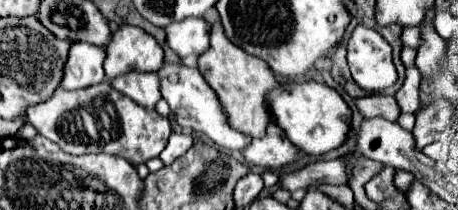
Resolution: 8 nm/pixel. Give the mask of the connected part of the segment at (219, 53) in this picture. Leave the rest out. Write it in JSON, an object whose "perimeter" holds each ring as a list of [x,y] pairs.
{"perimeter":[[[213,24],[211,30],[211,48],[201,54],[199,58],[199,72],[203,74],[203,78],[207,80],[209,86],[215,88],[229,122],[253,136],[253,138],[263,138],[267,124],[271,122],[271,114],[267,114],[267,102],[265,102],[265,94],[273,88],[279,86],[279,82],[275,80],[273,70],[269,70],[269,64],[257,56],[247,54],[245,50],[241,50],[239,46],[235,46],[223,32],[221,24]]]}

